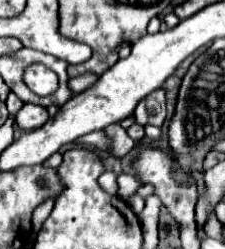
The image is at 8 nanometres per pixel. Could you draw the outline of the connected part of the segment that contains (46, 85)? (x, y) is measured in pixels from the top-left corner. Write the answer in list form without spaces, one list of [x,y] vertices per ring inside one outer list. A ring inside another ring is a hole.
[[[33,64],[23,74],[25,84],[37,95],[51,95],[58,88],[58,77],[42,64]]]

